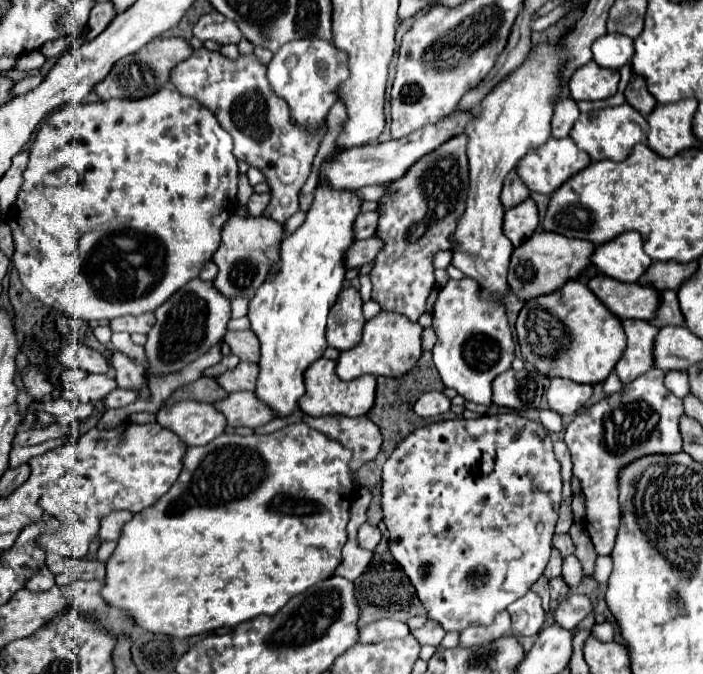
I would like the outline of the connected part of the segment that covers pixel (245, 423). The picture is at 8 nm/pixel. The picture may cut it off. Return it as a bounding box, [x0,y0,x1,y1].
[213,391,275,427]

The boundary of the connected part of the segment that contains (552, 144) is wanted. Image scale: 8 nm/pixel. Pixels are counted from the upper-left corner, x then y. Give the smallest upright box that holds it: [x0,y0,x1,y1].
[517,137,591,195]

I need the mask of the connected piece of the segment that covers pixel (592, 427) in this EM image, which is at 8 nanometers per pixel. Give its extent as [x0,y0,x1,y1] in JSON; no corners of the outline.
[565,369,683,555]

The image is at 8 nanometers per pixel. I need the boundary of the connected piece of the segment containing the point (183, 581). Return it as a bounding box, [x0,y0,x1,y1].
[101,421,355,637]

